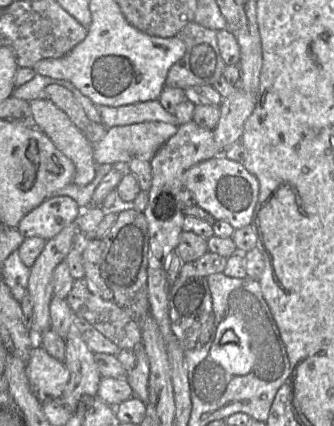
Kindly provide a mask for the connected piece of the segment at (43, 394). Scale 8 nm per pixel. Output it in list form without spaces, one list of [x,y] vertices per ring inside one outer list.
[[[41,346],[31,349],[26,375],[33,394],[42,404],[61,398],[70,378],[65,363],[50,356]]]

